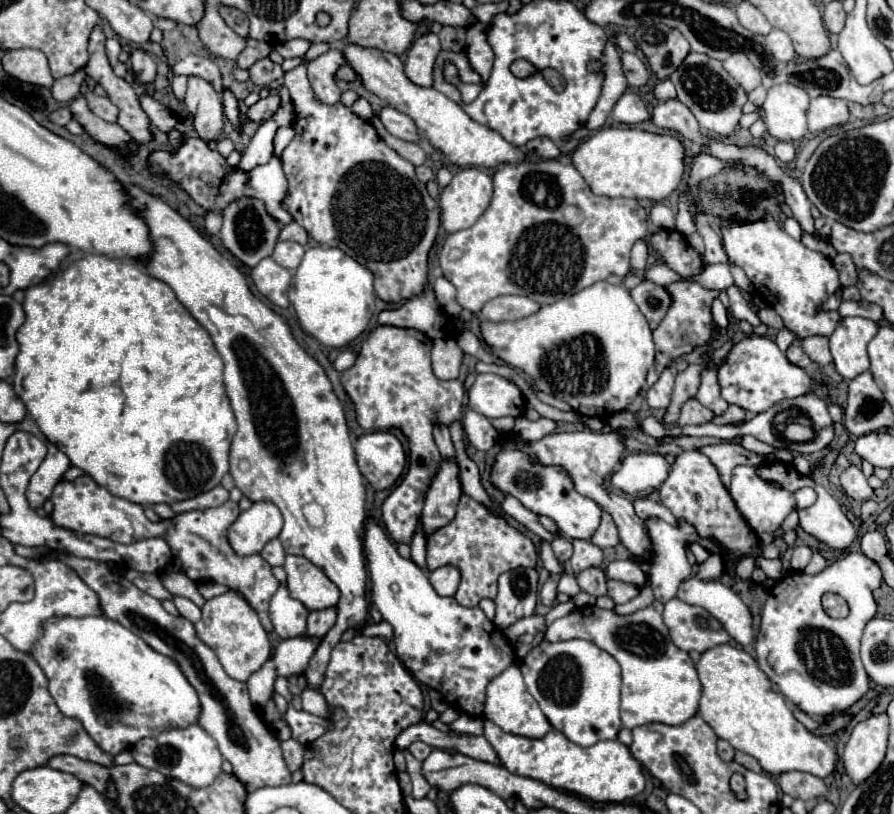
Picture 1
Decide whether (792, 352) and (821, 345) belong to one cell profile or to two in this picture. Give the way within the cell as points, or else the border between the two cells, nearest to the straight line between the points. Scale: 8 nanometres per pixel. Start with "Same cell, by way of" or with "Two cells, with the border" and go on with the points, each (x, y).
Two cells, with the border (800, 340), (801, 347), (809, 356), (809, 359), (811, 359), (813, 365)

